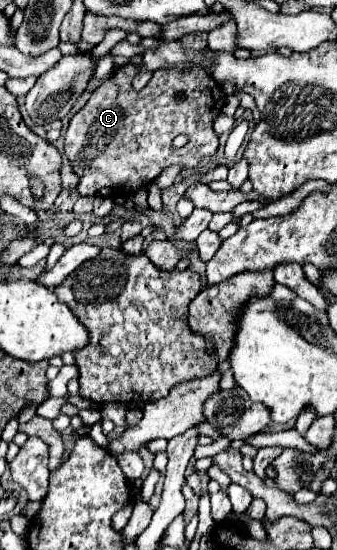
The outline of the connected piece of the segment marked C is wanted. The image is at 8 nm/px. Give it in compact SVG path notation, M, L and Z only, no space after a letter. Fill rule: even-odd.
M127 63L105 79L69 123L65 153L79 175L81 195L111 199L131 195L171 165L193 169L217 153L219 137L213 131L213 121L225 107L225 91L209 75L173 75L173 71L153 71L151 81L141 91L135 91L133 79L139 69L139 65ZM179 91L185 95L181 103L175 101ZM177 135L189 137L181 149L173 149Z

